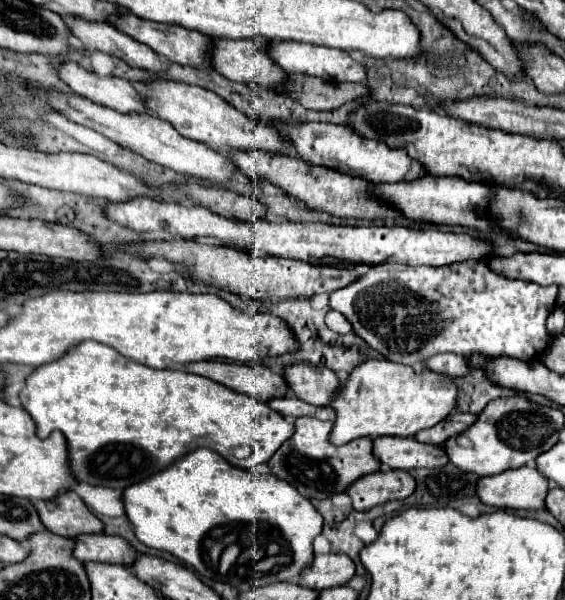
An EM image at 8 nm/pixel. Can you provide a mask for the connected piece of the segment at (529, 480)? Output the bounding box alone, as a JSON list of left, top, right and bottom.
[477,466,549,510]

